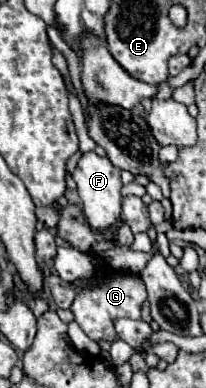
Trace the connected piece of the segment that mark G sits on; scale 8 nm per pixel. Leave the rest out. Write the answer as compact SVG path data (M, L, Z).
M104 269L104 273L94 275L88 279L90 287L84 287L86 279L74 281L80 291L76 293L76 299L70 305L70 311L74 313L74 321L82 327L82 331L94 339L94 341L108 341L114 343L118 341L118 333L114 331L114 319L128 317L128 319L140 319L142 317L142 303L146 299L146 287L140 279L140 275L130 275L130 273L120 273L112 269Z

